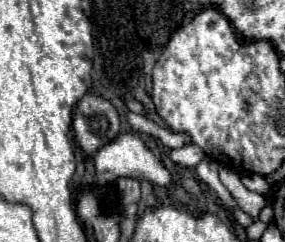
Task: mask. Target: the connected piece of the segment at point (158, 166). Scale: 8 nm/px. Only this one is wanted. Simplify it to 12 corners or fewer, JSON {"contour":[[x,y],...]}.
{"contour":[[136,133],[94,155],[96,185],[118,177],[170,185],[172,175]]}

